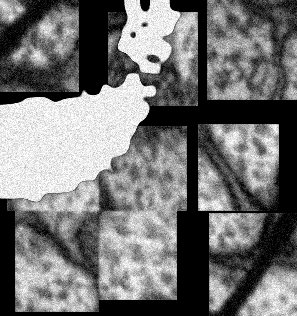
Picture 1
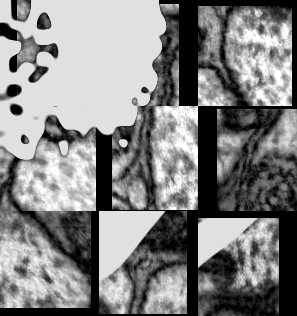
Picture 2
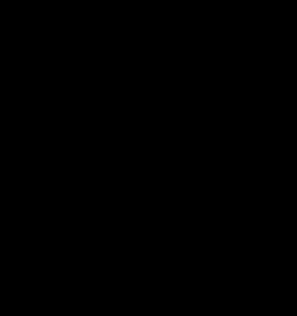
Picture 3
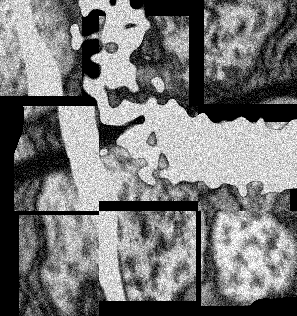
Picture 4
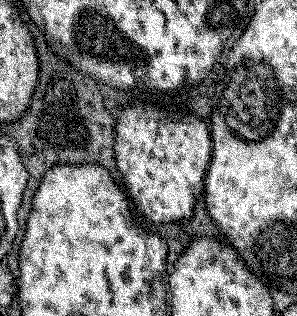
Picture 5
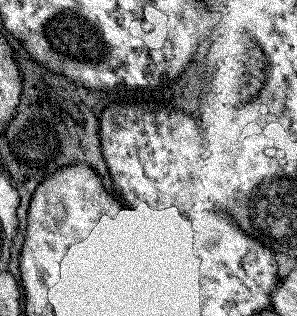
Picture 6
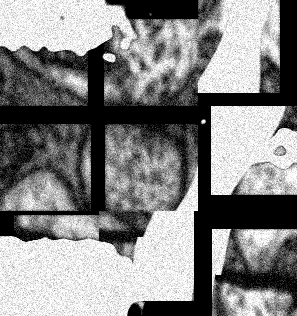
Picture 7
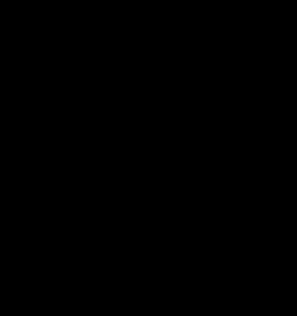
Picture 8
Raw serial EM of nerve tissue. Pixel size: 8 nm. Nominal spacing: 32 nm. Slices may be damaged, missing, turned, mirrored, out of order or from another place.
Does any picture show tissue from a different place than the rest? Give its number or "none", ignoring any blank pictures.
none

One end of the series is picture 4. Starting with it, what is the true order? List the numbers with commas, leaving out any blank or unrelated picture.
4, 7, 6, 5, 2, 1

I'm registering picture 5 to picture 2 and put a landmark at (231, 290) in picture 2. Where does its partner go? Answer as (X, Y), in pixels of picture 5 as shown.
(148, 88)

